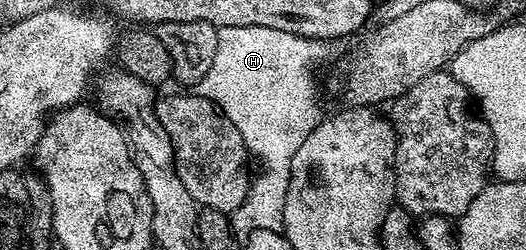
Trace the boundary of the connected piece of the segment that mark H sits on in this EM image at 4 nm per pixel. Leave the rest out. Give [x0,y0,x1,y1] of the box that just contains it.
[195,25,329,233]

